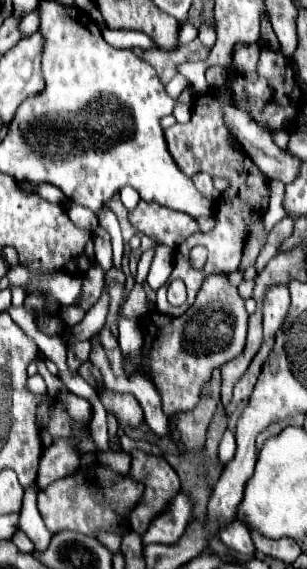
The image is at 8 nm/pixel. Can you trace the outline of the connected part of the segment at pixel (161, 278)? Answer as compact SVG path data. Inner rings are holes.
M166 245L156 247L155 256L152 260L146 282L157 291L166 284L174 264L174 250Z

